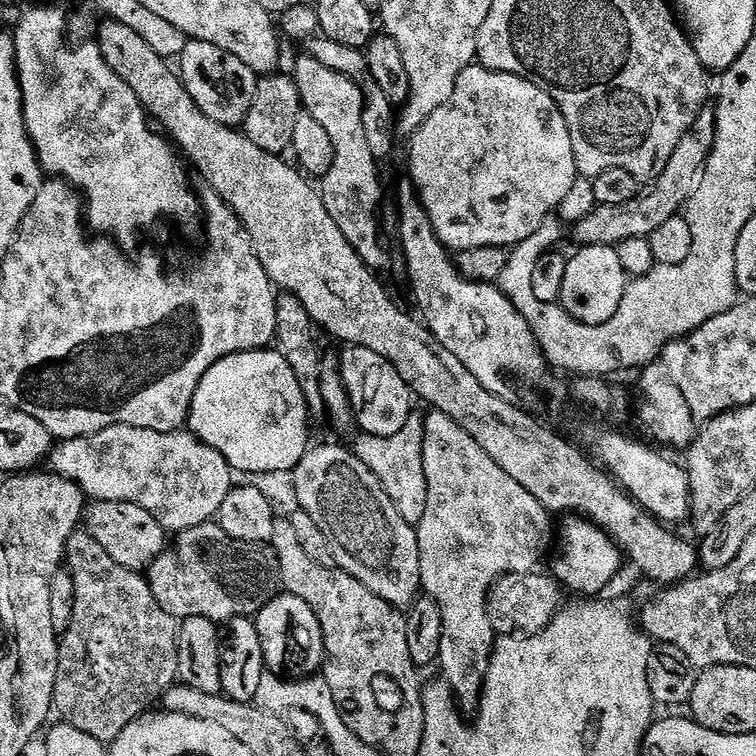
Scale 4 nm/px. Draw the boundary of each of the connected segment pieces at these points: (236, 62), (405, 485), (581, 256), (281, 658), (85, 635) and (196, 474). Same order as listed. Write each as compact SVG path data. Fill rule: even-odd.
M189 40L186 50L178 57L178 75L184 81L190 98L214 122L225 124L227 128L243 125L254 102L257 75L232 52L218 50L210 42Z
M413 414L398 430L398 434L389 436L357 435L354 451L356 457L382 482L386 494L390 494L390 502L398 506L398 512L410 525L422 522L422 514L426 514L426 470L422 470L422 442L424 441L424 416Z
M580 246L575 250L576 253L568 256L566 279L562 282L560 304L569 314L587 324L610 322L610 318L618 314L618 306L622 306L622 294L626 294L630 283L630 277L622 266L622 258L618 258L615 248L610 246Z
M277 594L269 604L262 606L262 610L256 613L254 619L258 638L262 642L267 671L275 672L277 676L289 680L303 680L321 671L324 663L322 626L314 610L310 610L310 606L302 602L302 598Z
M78 530L64 547L66 570L74 578L74 614L70 626L59 637L60 661L54 686L54 712L63 723L78 726L78 730L98 738L105 746L130 726L164 693L177 683L178 631L177 617L163 608L154 598L147 579L139 571L118 566L87 530Z
M119 424L106 430L98 430L98 434L59 441L50 453L51 460L51 471L62 478L73 480L84 491L85 497L142 506L142 510L154 514L160 525L172 534L202 526L219 517L222 502L226 502L226 494L230 494L234 487L234 469L226 462L226 458L222 458L218 450L214 450L187 430L159 432Z

